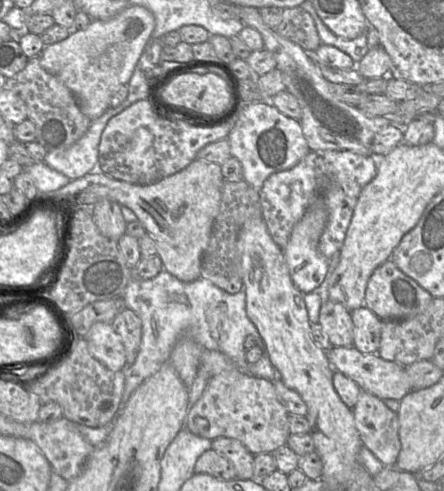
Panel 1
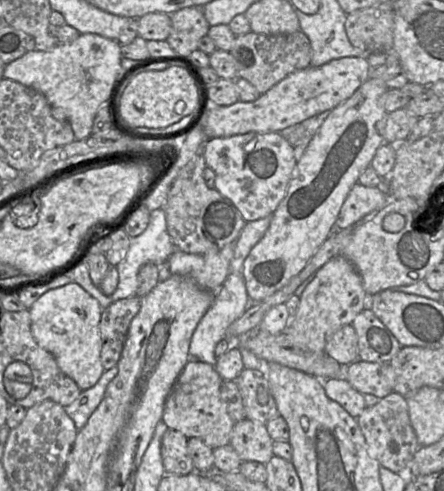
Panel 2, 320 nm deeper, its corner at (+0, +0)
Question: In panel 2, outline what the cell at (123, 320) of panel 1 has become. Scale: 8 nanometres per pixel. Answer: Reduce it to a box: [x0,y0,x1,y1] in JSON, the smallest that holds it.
[100,296,141,370]

